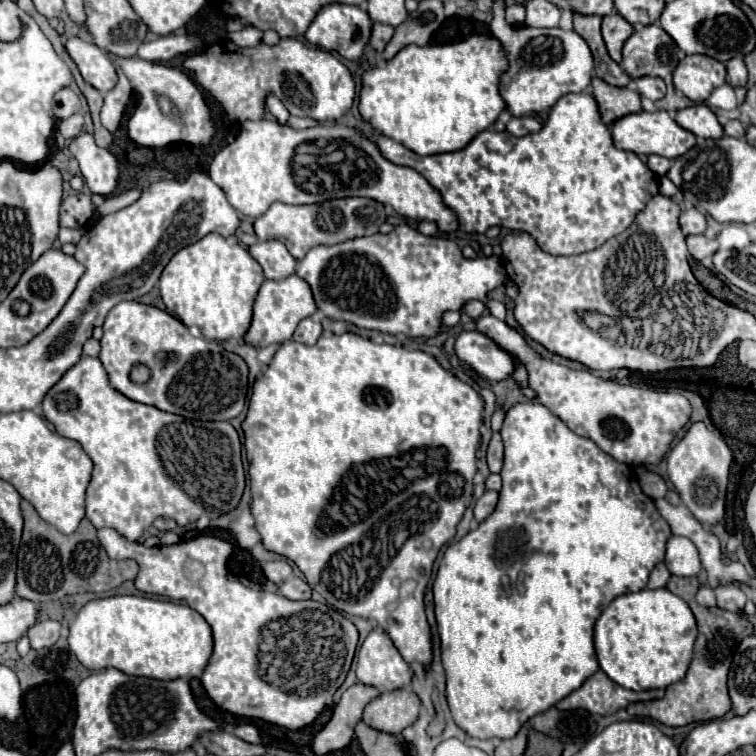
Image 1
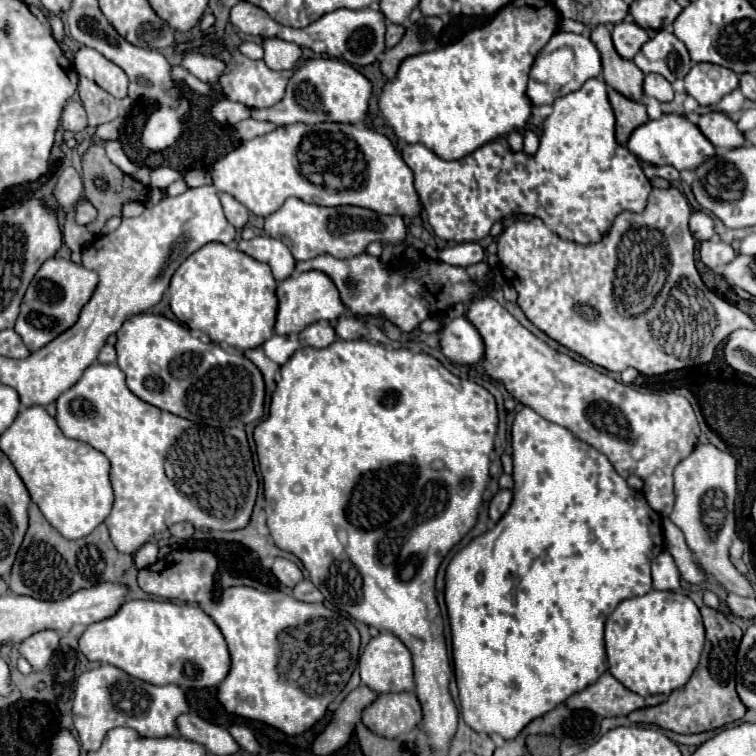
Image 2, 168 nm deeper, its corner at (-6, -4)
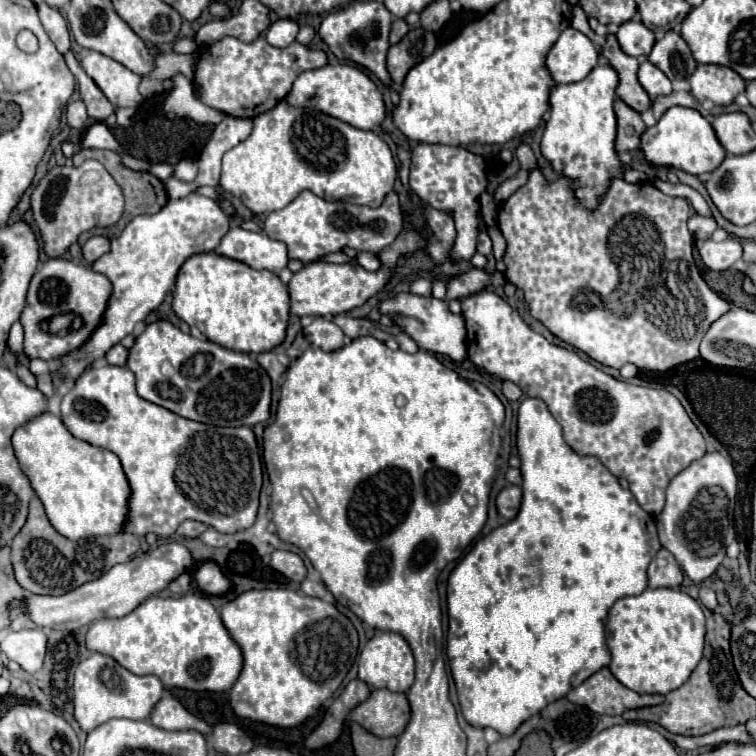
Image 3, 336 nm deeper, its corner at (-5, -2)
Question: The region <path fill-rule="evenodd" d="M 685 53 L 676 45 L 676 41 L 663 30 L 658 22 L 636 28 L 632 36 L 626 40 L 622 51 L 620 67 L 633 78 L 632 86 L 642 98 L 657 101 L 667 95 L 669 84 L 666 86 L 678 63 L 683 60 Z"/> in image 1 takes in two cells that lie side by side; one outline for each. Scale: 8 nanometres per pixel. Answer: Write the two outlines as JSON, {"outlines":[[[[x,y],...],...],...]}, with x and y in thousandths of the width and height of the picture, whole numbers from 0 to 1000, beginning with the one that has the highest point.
{"outlines":[[[[870,29],[841,37],[828,53],[820,89],[833,103],[864,101],[884,106],[906,70]]],[[[864,101],[840,103],[836,114],[843,119],[849,130],[869,134],[882,126],[885,111],[881,114],[882,106]]]]}

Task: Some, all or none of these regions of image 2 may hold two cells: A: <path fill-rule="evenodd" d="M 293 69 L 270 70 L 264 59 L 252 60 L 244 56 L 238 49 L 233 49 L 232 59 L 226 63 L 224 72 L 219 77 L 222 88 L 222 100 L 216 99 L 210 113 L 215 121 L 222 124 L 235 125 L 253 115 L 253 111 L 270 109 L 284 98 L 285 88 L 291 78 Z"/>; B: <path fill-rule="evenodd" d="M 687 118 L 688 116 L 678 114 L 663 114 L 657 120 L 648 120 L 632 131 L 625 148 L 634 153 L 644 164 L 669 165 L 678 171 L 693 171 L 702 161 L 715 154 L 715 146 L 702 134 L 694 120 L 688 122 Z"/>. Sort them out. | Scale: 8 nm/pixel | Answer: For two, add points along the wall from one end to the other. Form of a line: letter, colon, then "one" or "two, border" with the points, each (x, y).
A: two, border (222, 96), (224, 95), (234, 101), (244, 103), (252, 111)
B: one

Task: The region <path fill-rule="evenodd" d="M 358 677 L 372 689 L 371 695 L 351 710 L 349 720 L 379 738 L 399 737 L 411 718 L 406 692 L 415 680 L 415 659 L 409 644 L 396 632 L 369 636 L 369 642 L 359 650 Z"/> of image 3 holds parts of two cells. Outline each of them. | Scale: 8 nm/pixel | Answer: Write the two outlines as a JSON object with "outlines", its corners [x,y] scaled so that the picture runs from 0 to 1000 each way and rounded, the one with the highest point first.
{"outlines":[[[[507,836],[488,841],[488,849],[475,860],[472,869],[474,896],[489,911],[511,911],[517,915],[540,915],[549,899],[549,872],[541,852],[524,836]]],[[[492,911],[491,919],[464,939],[462,952],[501,976],[528,975],[544,950],[537,917]]]]}

